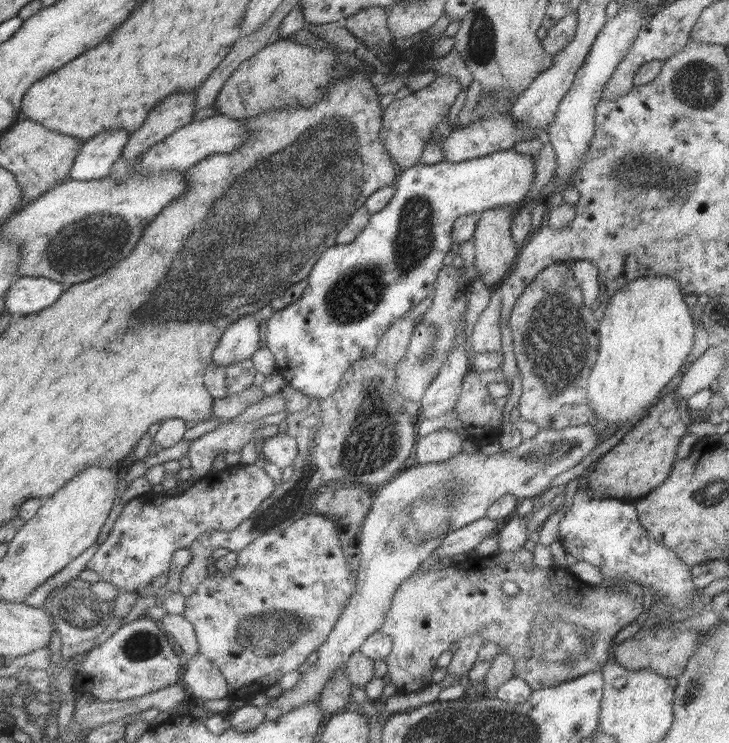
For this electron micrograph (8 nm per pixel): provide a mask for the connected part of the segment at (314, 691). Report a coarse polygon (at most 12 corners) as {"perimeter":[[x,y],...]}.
{"perimeter":[[587,423],[373,489],[359,568],[318,657],[268,706],[318,700],[395,589],[503,494],[541,495],[599,443]]}

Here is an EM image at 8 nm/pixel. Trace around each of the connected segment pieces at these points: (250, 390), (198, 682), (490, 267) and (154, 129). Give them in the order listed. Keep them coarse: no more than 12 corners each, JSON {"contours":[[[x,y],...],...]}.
{"contours":[[[249,386],[211,401],[211,418],[230,420],[263,397]],[[199,652],[181,680],[195,702],[228,697],[223,675]],[[504,207],[484,210],[473,231],[474,267],[493,288],[517,254]],[[193,90],[173,92],[130,132],[121,157],[136,161],[189,124]]]}

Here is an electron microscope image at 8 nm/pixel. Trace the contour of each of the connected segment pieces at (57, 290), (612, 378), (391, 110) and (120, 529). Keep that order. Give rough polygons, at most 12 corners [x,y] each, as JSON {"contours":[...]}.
{"contours":[[[18,277],[5,294],[10,318],[51,306],[67,285]],[[668,275],[631,280],[597,322],[595,422],[623,427],[690,357]],[[436,74],[382,110],[379,138],[401,170],[417,164],[461,86]],[[209,470],[128,500],[86,568],[121,592],[167,577],[177,548],[235,528],[276,485]]]}

